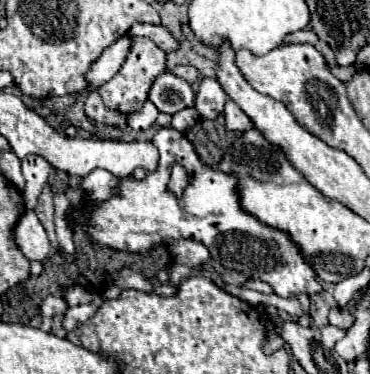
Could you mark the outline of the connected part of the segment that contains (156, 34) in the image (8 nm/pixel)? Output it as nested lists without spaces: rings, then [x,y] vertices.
[[[133,25],[127,35],[131,37],[145,36],[149,37],[155,45],[159,45],[163,51],[171,49],[169,45],[177,45],[173,35],[163,27],[163,25]]]

